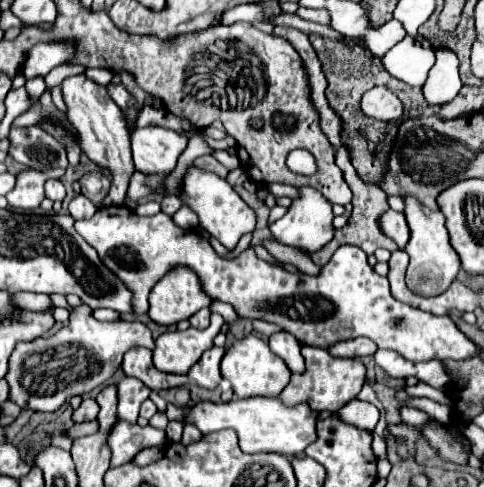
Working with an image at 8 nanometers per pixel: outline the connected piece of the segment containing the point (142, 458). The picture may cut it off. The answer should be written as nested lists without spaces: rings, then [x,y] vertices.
[[[157,447],[146,448],[140,451],[132,461],[134,464],[139,466],[147,466],[162,458],[162,450]]]

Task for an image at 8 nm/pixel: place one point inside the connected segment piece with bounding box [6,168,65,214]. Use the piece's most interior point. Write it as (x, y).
(29, 192)

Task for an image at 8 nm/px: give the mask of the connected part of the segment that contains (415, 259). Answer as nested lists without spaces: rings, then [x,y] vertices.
[[[404,196],[402,200],[404,200],[404,216],[406,216],[406,222],[410,228],[410,240],[404,248],[406,254],[410,256],[410,266],[406,272],[406,286],[414,294],[438,296],[452,284],[452,280],[456,278],[456,274],[460,270],[460,258],[450,244],[446,220],[444,220],[442,212],[426,208],[414,196]]]

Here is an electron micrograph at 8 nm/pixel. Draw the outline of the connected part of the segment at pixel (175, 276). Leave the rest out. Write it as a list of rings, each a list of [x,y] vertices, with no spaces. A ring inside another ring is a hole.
[[[182,266],[168,272],[150,292],[148,316],[160,326],[176,326],[200,308],[208,308],[210,298],[202,292],[196,274]]]

